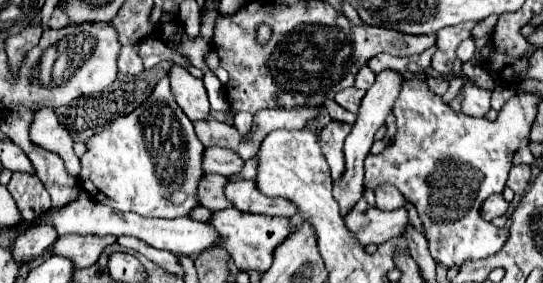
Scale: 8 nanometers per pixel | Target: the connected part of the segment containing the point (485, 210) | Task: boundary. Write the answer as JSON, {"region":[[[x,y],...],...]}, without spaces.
{"region":[[[497,193],[497,195],[491,195],[491,197],[483,203],[481,215],[483,215],[487,221],[491,221],[491,219],[495,219],[495,217],[505,215],[507,209],[509,209],[509,203],[503,199],[503,195]]]}

